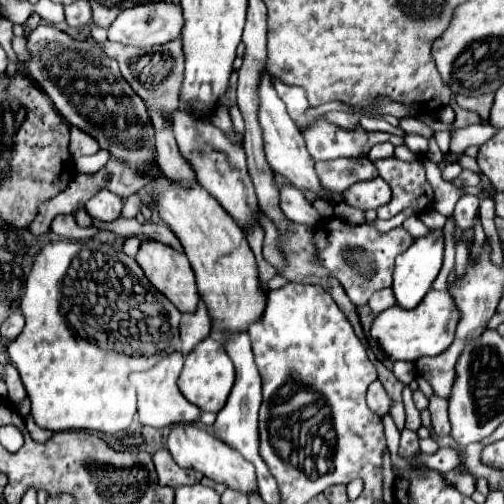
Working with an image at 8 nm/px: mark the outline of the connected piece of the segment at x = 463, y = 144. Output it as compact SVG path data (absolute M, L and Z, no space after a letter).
M479 123L479 125L469 125L465 129L459 129L451 135L453 137L451 139L451 151L463 153L471 145L481 147L481 143L487 143L489 137L493 137L497 131L499 129L497 127L493 129L493 125L489 125L489 123Z

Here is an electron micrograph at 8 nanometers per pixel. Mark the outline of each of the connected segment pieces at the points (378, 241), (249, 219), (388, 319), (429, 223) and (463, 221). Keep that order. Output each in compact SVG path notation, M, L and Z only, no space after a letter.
M323 219L315 227L315 245L317 245L319 261L343 285L355 307L365 305L375 291L383 287L391 287L391 269L395 257L401 251L405 251L405 247L413 245L413 241L415 239L403 227L391 229L385 235L377 235L373 227L351 225L341 219Z
M181 111L173 113L173 131L181 155L195 171L195 179L219 201L219 205L235 219L235 223L243 229L245 235L251 233L253 227L259 225L259 203L247 169L243 147L237 147L215 125L193 123L193 119L189 119L189 115L181 115Z
M431 289L413 311L401 311L401 307L395 305L379 313L371 325L371 337L379 341L391 361L417 361L419 357L435 357L443 353L455 339L459 319L461 311L449 291Z
M428 210L427 212L423 212L420 215L420 218L425 221L425 225L429 229L442 228L445 225L446 217L442 216L435 210Z
M463 195L463 197L457 201L455 211L453 211L453 217L457 219L457 225L459 225L461 229L471 227L477 209L479 209L479 199L477 199L475 195Z

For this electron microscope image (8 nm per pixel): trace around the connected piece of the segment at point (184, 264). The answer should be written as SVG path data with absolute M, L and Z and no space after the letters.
M145 239L145 241L141 241L141 247L139 247L139 253L135 255L135 261L145 271L145 277L149 279L149 283L157 291L161 291L181 313L189 313L197 307L199 293L197 293L197 285L195 285L195 275L193 275L193 269L189 267L185 253L177 253L173 247L169 247L165 243Z

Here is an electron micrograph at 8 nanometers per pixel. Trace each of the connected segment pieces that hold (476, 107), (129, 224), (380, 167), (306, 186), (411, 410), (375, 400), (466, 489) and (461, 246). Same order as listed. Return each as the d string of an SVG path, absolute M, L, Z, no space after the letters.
M485 93L485 95L479 95L479 97L461 97L457 95L457 105L461 109L467 109L467 111L477 111L481 115L481 119L487 119L489 117L489 111L491 111L491 105L493 105L493 93Z
M117 219L117 221L113 221L113 223L97 223L101 229L109 229L109 231L113 231L113 233L117 233L117 235L121 235L121 237L131 237L131 235L139 235L139 233L143 233L143 231L139 231L141 229L141 223L137 221L137 219Z
M389 157L375 161L375 169L393 191L391 201L377 209L379 219L391 219L407 207L413 207L415 213L419 213L421 207L431 207L433 189L425 177L425 167L419 161L407 163Z
M269 73L261 81L261 129L263 129L263 139L265 139L265 155L267 155L269 165L275 169L275 173L289 179L289 183L299 191L311 191L311 193L327 191L315 173L315 161L311 159L311 155L305 149L301 131L297 129L293 119L287 115L285 103L277 97L277 93L271 85Z
M405 387L405 389L403 389L403 403L405 403L405 411L407 411L405 427L407 427L407 429L417 431L417 429L421 427L421 417L419 417L419 409L417 409L417 407L415 407L415 403L413 403L411 389L409 389L409 387Z
M375 381L373 385L369 385L369 389L367 389L367 405L377 415L389 413L391 399L387 397L387 393L385 393L385 389L383 389L383 385L379 381Z
M459 463L457 469L443 473L443 479L445 479L449 485L453 485L459 493L463 493L463 495L473 495L473 493L475 493L477 481L475 481L475 477L467 471L467 467L465 467L463 463Z
M462 239L459 240L459 243L456 245L455 253L455 273L458 276L463 276L466 271L467 260L469 256L469 251L465 248L465 244Z

